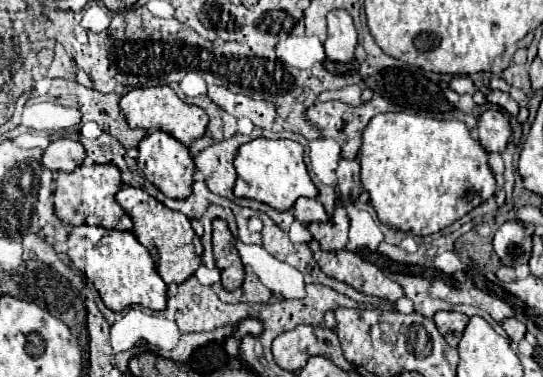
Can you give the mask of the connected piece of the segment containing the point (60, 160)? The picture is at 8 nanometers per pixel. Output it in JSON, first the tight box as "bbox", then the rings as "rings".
{"bbox":[42,139,86,171],"rings":[[[56,139],[52,141],[44,155],[42,155],[42,165],[48,167],[50,171],[74,171],[78,165],[82,165],[86,157],[86,151],[80,141],[72,139]]]}

